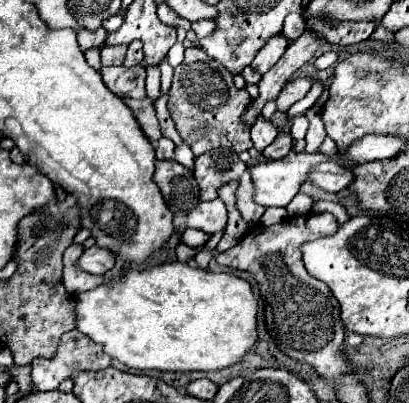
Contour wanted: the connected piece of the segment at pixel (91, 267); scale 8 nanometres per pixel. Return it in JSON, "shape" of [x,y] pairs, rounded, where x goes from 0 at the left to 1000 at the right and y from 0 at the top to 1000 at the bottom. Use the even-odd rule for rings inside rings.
{"shape":[[[225,610],[225,615],[205,620],[205,630],[191,640],[186,660],[200,675],[215,675],[215,680],[230,680],[230,685],[249,685],[254,675],[264,675],[279,660],[279,635],[259,615]]]}

